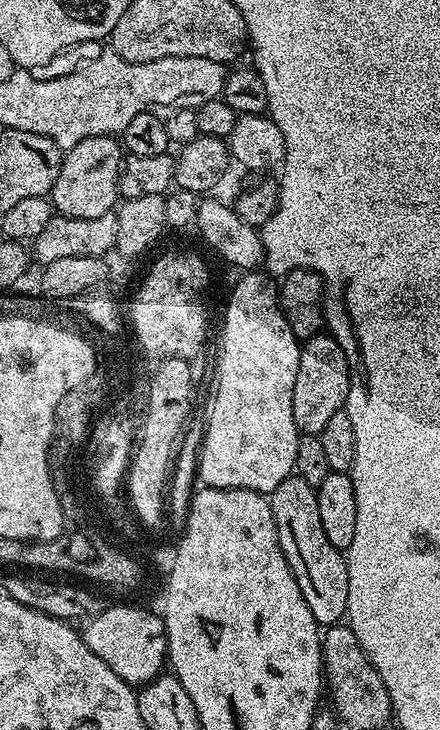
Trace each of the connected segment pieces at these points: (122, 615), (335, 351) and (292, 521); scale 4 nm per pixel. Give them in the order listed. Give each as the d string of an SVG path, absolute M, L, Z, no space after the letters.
M113 603L104 612L89 619L86 626L88 629L83 629L82 632L86 646L90 646L90 650L94 650L94 654L98 654L98 658L102 658L102 662L106 662L106 666L110 666L110 670L114 670L114 674L118 674L118 678L122 678L128 684L143 686L165 671L168 635L164 629L163 619L157 613L155 616L150 609L135 608L132 604Z
M331 334L311 336L309 340L303 341L300 346L300 361L298 362L298 378L294 378L294 426L299 430L301 436L319 436L326 427L326 421L334 414L345 411L350 394L350 382L352 371L348 365L346 354L336 337Z
M293 474L271 492L270 503L278 542L298 582L298 590L302 590L302 598L306 598L306 606L310 606L310 614L314 614L320 626L341 623L348 611L348 562L345 553L336 548L334 542L326 538L326 530L322 530L315 488Z

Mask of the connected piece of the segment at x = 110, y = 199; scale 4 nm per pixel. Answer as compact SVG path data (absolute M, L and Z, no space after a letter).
M115 135L82 138L82 142L78 142L78 146L67 149L62 156L58 178L55 179L55 184L48 195L53 209L61 216L76 218L98 218L102 214L113 211L120 198L120 169L125 155L125 149Z

